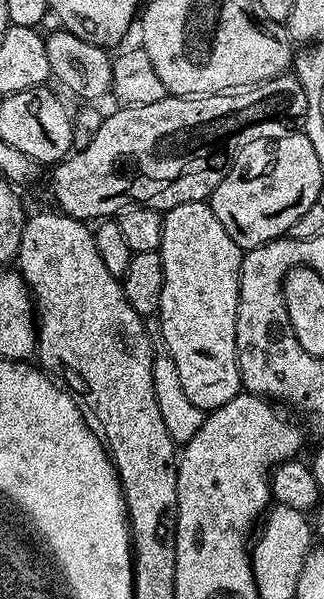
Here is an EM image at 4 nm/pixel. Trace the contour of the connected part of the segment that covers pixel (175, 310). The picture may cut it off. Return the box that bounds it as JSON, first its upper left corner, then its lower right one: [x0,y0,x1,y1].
[159,201,243,413]

